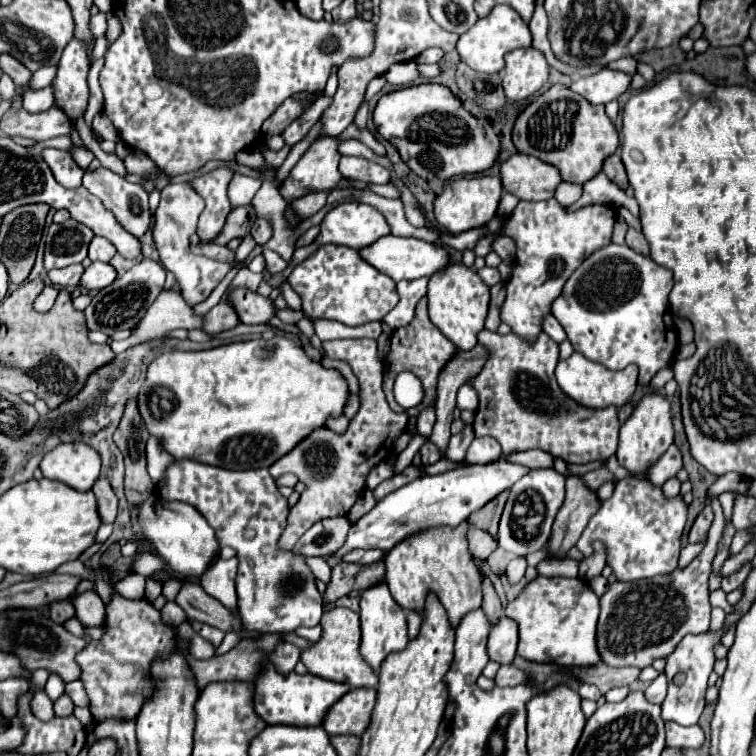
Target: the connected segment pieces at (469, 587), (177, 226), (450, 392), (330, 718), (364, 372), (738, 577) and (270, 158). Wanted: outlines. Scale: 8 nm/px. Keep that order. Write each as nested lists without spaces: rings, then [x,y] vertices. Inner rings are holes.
[[[467,520],[459,526],[427,528],[407,536],[385,554],[385,582],[403,608],[415,608],[421,612],[427,592],[435,592],[449,614],[451,624],[457,626],[463,614],[481,606],[479,570],[467,548],[467,530]]]
[[[181,182],[181,184],[169,184],[169,186],[163,188],[161,202],[159,202],[159,206],[157,206],[155,214],[153,214],[153,242],[155,242],[155,248],[157,248],[159,256],[161,256],[161,264],[175,274],[175,278],[177,278],[177,282],[181,286],[181,294],[185,296],[187,304],[191,304],[191,306],[205,300],[215,290],[215,286],[227,276],[227,272],[235,267],[238,262],[244,260],[256,246],[250,234],[244,236],[235,254],[233,264],[193,254],[191,248],[189,248],[191,246],[189,238],[197,230],[197,220],[199,220],[199,214],[203,212],[203,208],[205,208],[205,202],[195,192],[195,188],[189,182]]]
[[[479,344],[471,350],[457,348],[453,358],[439,372],[437,404],[435,404],[437,422],[435,422],[435,428],[433,428],[429,440],[439,448],[441,458],[445,458],[445,450],[447,450],[447,444],[451,438],[449,426],[453,420],[457,390],[459,390],[459,386],[463,386],[463,382],[467,382],[467,376],[471,376],[471,372],[479,372],[485,358],[487,358],[487,352],[483,352],[483,348],[479,348]]]
[[[351,688],[331,712],[327,712],[327,722],[323,722],[323,728],[335,736],[335,734],[353,734],[363,736],[363,732],[371,724],[371,712],[377,702],[377,690],[375,688]]]
[[[363,338],[324,341],[321,348],[329,358],[345,360],[351,366],[353,374],[359,380],[361,406],[359,412],[349,420],[349,428],[343,434],[337,434],[329,428],[315,428],[291,452],[287,452],[275,464],[269,466],[271,474],[291,472],[299,478],[299,482],[305,484],[305,490],[301,492],[299,502],[291,508],[287,526],[279,538],[281,550],[293,548],[299,536],[303,536],[303,532],[307,532],[313,522],[321,518],[345,516],[361,496],[369,472],[381,460],[393,454],[395,440],[405,432],[407,426],[407,416],[395,414],[383,396],[383,362],[379,362],[379,350],[375,340]]]
[[[751,562],[743,564],[737,572],[729,574],[729,576],[723,576],[723,580],[721,580],[723,592],[731,592],[731,590],[735,590],[735,588],[741,588],[741,584],[745,582],[745,578],[747,578],[749,572],[751,572]]]
[[[283,146],[283,150],[279,150],[279,152],[271,152],[271,150],[265,150],[265,152],[263,152],[265,160],[267,160],[271,166],[275,166],[275,168],[279,168],[279,166],[283,164],[283,160],[287,158],[287,154],[289,154],[289,146]]]

